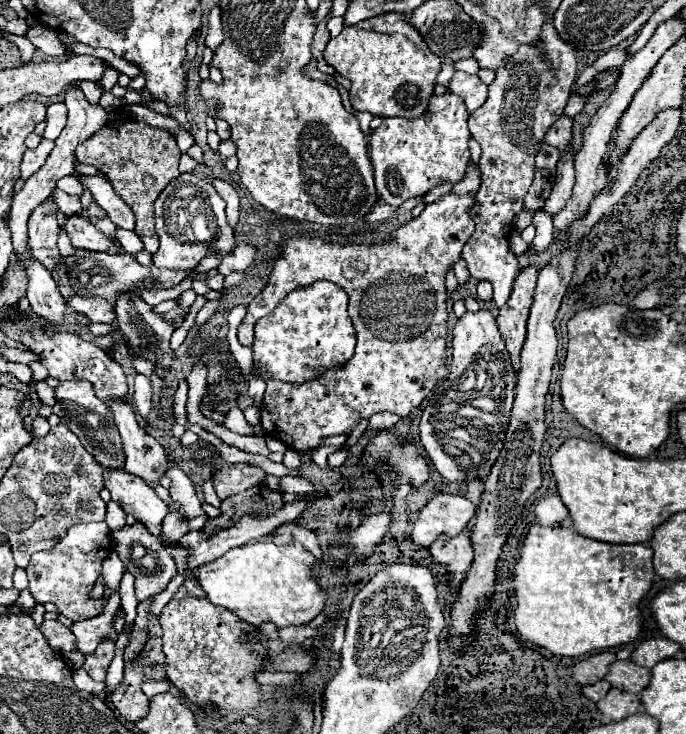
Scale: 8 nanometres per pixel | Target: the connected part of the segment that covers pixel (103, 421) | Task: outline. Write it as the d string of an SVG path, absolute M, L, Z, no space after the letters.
M87 380L77 382L61 382L61 386L55 390L57 404L53 406L53 414L61 418L61 422L81 440L87 452L93 454L93 458L107 470L119 470L125 466L123 446L119 430L115 428L115 422L111 418L111 408L95 396L95 390Z

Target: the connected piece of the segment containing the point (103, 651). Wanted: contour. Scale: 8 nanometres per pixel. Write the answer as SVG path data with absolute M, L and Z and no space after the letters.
M105 640L105 642L99 644L99 648L97 648L97 652L93 656L85 656L85 666L83 668L93 680L103 682L113 656L115 656L115 642Z

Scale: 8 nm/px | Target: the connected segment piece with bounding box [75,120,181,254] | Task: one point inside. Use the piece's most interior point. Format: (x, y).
(139, 160)

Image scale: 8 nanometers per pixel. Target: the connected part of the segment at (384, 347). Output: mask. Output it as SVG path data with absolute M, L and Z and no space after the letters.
M449 192L441 200L427 204L417 218L393 230L391 238L379 244L339 244L301 234L285 238L281 254L273 260L269 282L247 306L247 314L237 330L239 342L243 346L251 346L255 320L271 314L273 308L291 290L313 284L317 280L329 280L339 284L349 296L349 316L357 330L357 348L355 356L345 366L329 370L327 374L321 374L319 378L305 384L287 384L271 380L271 376L267 376L263 368L257 368L267 382L267 390L261 404L261 426L267 436L279 438L283 444L293 446L295 452L311 452L319 448L321 438L343 434L351 430L361 418L369 418L375 412L389 410L399 416L407 416L419 408L419 404L435 388L435 384L447 376L445 276L461 258L461 250L473 234L475 224L469 216L471 204L473 196L455 196Z

